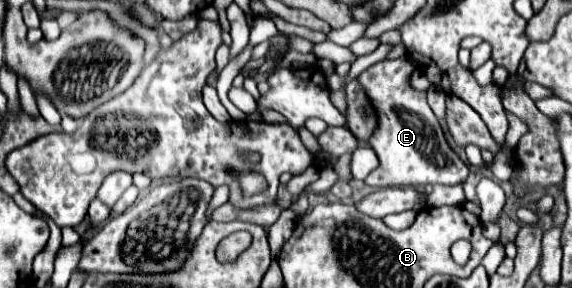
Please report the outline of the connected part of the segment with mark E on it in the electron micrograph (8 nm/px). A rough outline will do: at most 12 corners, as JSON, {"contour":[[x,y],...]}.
{"contour":[[384,59],[358,77],[380,117],[370,147],[376,189],[462,185],[414,61]]}

